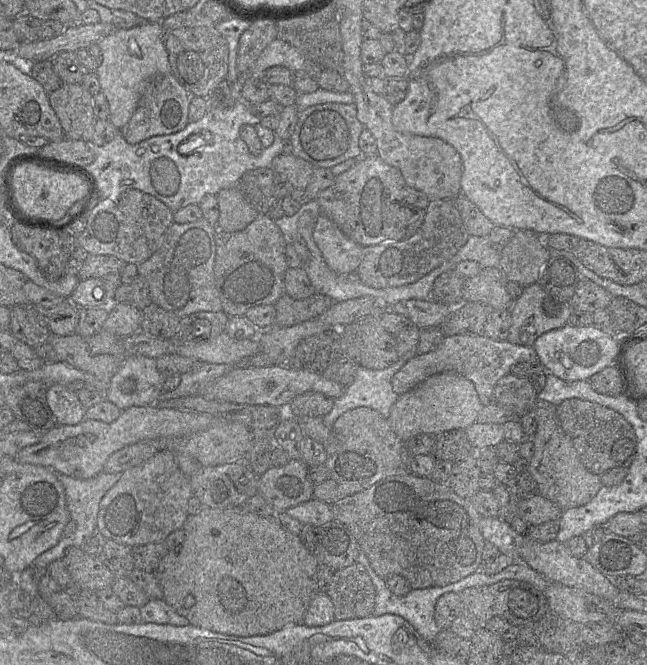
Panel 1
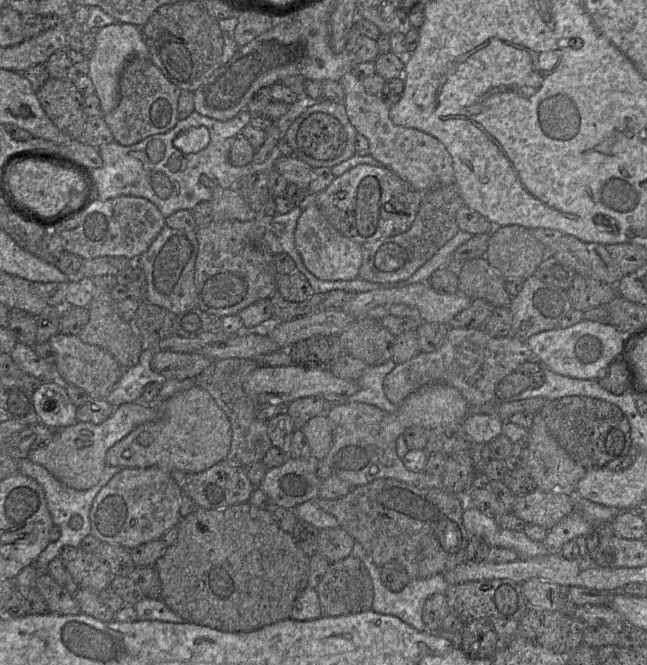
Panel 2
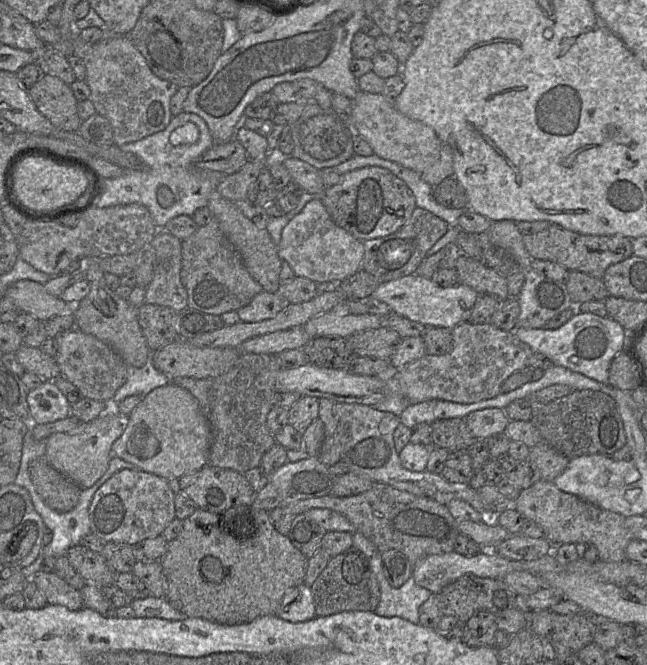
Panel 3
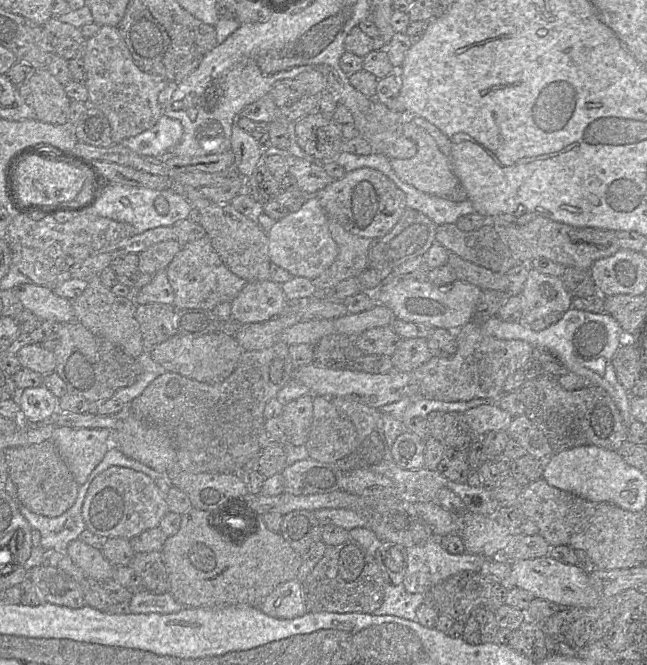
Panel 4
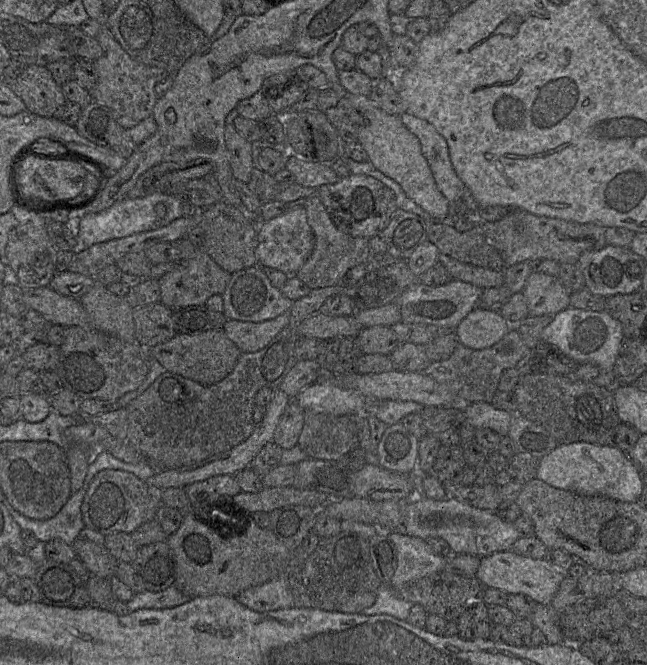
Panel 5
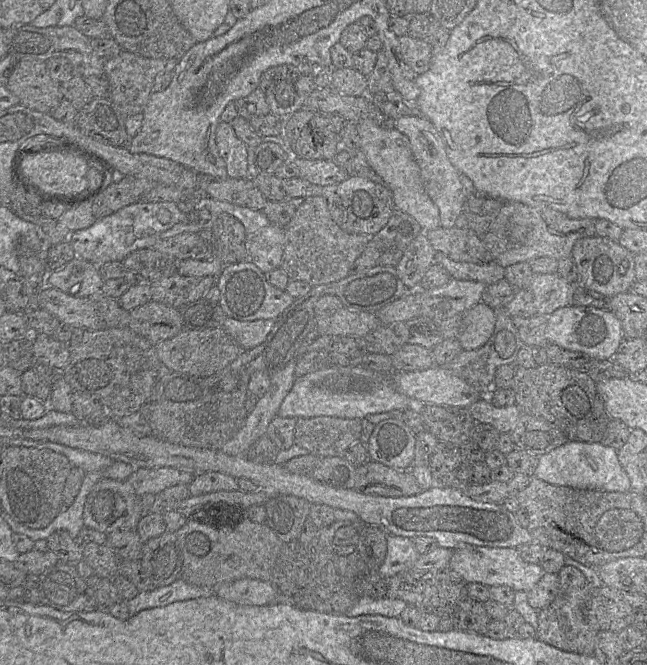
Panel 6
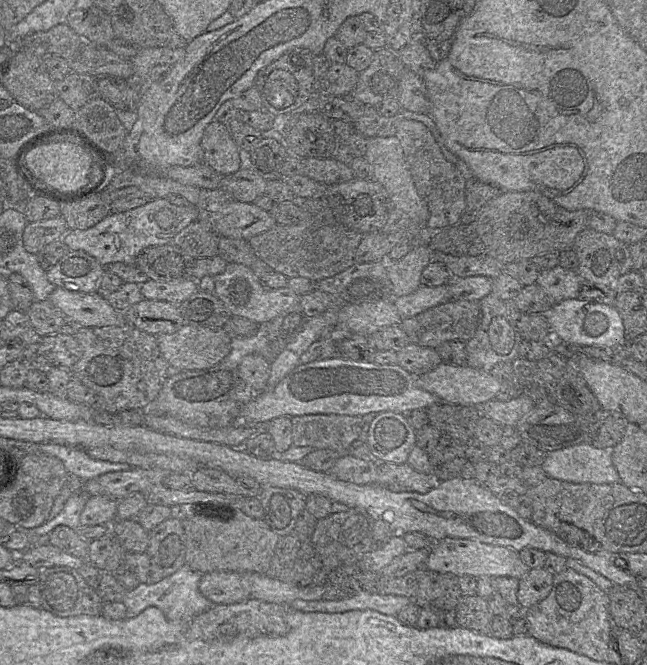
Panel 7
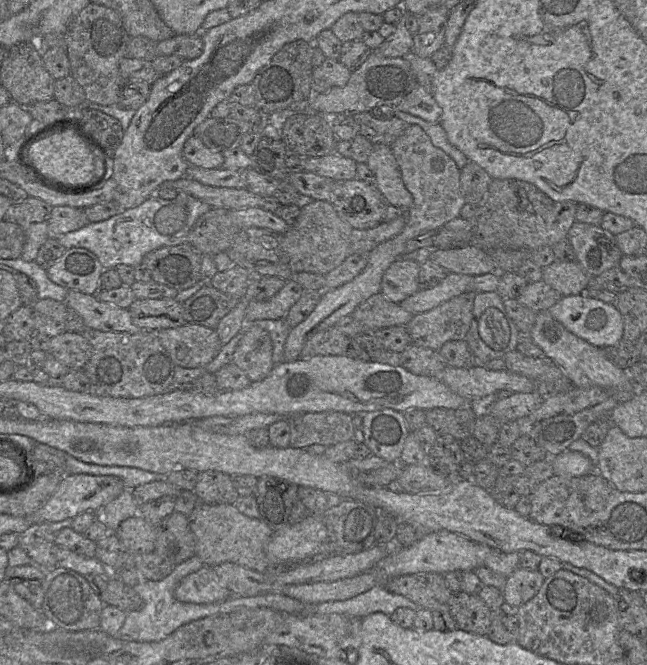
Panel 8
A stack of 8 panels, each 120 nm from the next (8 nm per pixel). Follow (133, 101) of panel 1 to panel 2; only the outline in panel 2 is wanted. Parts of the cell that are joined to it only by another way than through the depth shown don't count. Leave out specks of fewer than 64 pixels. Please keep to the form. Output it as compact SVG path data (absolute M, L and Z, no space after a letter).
M116 22L95 31L95 47L88 57L88 76L99 98L103 115L111 112L119 102L119 79L125 65L132 59L149 59L141 27Z

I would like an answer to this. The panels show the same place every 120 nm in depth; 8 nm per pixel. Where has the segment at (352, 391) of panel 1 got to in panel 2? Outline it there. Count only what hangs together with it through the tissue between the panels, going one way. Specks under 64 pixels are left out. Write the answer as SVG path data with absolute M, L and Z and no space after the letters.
M388 360L383 364L368 366L363 375L357 380L359 390L351 395L347 402L362 402L375 405L389 413L396 413L398 406L388 400L384 392L384 379L397 364Z

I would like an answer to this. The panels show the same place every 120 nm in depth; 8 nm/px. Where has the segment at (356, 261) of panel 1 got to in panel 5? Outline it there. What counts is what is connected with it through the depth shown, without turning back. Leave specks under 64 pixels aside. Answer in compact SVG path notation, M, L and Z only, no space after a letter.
M302 206L290 209L284 215L269 221L256 220L256 226L257 247L255 256L257 266L272 268L288 276L294 276L311 255L315 244L313 231L307 222L305 208Z

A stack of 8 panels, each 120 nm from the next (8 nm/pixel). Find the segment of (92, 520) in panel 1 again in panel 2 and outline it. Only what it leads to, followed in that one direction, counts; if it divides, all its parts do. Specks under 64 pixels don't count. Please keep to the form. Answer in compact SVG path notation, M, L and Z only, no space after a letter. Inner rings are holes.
M27 457L19 461L19 473L30 477L37 481L43 488L48 511L51 515L54 526L60 528L59 539L50 542L47 547L40 553L37 560L44 563L50 563L54 558L60 556L60 553L64 547L73 546L80 547L80 543L84 537L91 533L90 528L90 510L94 501L94 498L99 491L111 480L111 478L119 473L124 467L107 466L104 468L98 483L88 490L75 490L64 485L57 478L55 478L46 468L30 461ZM73 515L79 515L82 518L82 526L78 530L74 530L69 526L69 519Z

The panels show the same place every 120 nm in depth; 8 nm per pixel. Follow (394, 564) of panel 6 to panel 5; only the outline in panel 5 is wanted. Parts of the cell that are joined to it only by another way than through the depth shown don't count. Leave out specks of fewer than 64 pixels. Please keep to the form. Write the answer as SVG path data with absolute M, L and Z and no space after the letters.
M398 531L387 533L397 550L397 567L390 584L392 588L444 571L446 557L436 555L426 540Z

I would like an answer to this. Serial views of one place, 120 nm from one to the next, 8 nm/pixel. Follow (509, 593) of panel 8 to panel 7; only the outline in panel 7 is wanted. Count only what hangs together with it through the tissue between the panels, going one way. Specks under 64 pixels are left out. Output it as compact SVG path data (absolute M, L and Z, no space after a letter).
M544 568L530 569L528 574L519 580L517 599L518 604L523 609L529 609L538 602L545 599L551 591L554 575Z

